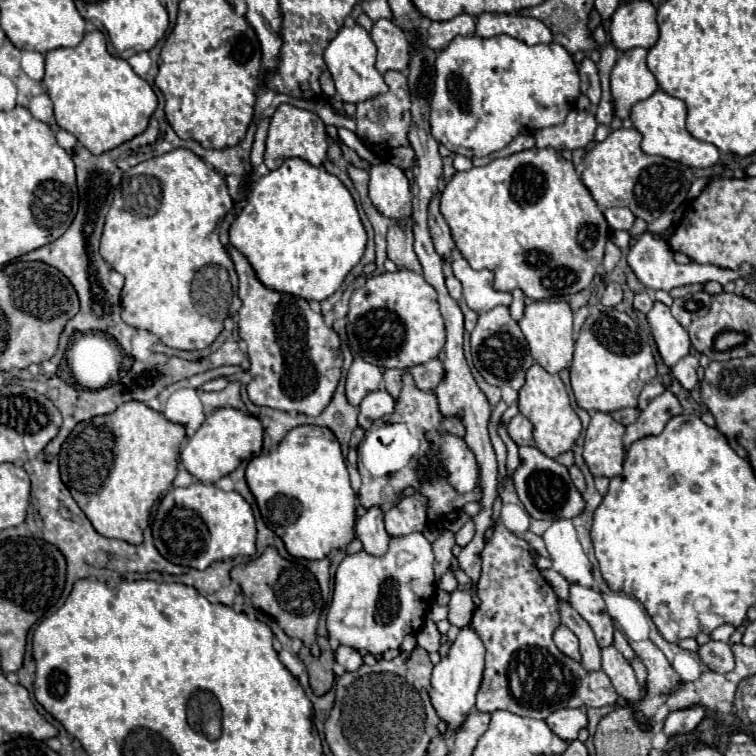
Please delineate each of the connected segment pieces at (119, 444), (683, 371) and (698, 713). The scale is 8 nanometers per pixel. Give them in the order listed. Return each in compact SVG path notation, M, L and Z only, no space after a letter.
M138 400L124 402L124 404L120 404L112 414L96 416L96 418L90 420L90 424L88 424L88 420L84 420L84 422L80 422L80 424L72 430L72 434L66 438L66 442L62 444L62 450L60 450L60 474L62 474L62 482L68 486L68 490L70 490L72 496L74 496L74 500L78 502L78 506L82 508L82 512L90 518L92 526L96 528L98 534L102 534L102 536L106 536L106 538L126 540L126 542L138 546L138 544L142 544L142 532L144 532L144 528L146 528L148 522L150 522L152 506L160 500L160 496L162 496L166 490L172 488L172 480L174 480L174 476L176 476L176 472L178 472L178 468L176 468L176 466L178 466L178 458L176 458L176 456L178 456L178 450L180 450L180 444L184 442L184 438L186 438L186 432L184 432L184 428L182 428L180 424L168 422L160 412L148 408L146 404L142 404L142 402L138 402Z
M688 354L688 356L680 358L680 360L672 366L672 374L676 376L676 380L678 380L686 390L692 390L692 388L698 384L696 368L698 368L698 358L692 356L692 354Z
M696 702L696 704L692 704L692 706L674 710L674 712L666 718L664 732L666 732L668 736L678 734L678 732L690 732L690 730L694 730L704 718L706 718L706 706Z

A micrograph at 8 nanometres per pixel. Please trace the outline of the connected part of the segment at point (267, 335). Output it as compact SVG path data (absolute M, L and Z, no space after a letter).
M228 246L228 254L236 266L242 298L240 308L240 338L248 344L250 374L248 396L256 406L268 406L284 412L302 412L308 416L318 416L338 386L342 372L340 338L334 328L326 326L320 312L314 312L308 300L276 292L266 288L258 278L246 256Z

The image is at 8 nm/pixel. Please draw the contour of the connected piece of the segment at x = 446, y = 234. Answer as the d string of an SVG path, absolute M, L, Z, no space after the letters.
M440 190L434 192L430 204L428 204L428 228L430 228L430 234L432 234L432 240L434 240L434 248L436 252L442 256L442 258L448 258L452 260L452 250L454 250L454 240L452 240L452 234L450 234L450 226L446 224L440 208Z

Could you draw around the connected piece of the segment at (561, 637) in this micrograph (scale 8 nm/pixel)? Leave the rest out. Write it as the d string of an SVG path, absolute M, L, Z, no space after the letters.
M560 626L554 634L554 642L556 646L566 654L570 656L572 660L580 662L580 650L578 650L578 642L576 642L576 636L566 628L566 626Z

